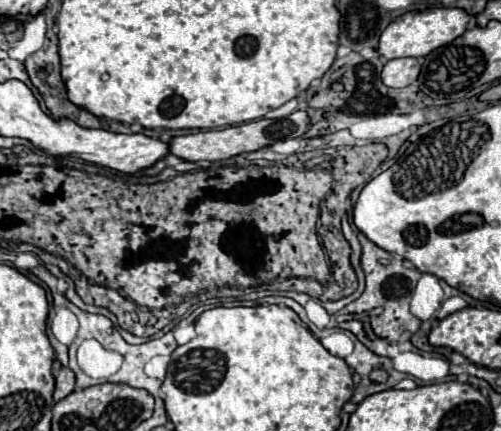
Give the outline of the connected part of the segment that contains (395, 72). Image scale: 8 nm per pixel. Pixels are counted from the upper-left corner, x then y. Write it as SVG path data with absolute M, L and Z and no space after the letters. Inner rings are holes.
M395 58L383 66L381 80L389 88L405 88L419 76L421 64L417 58Z

